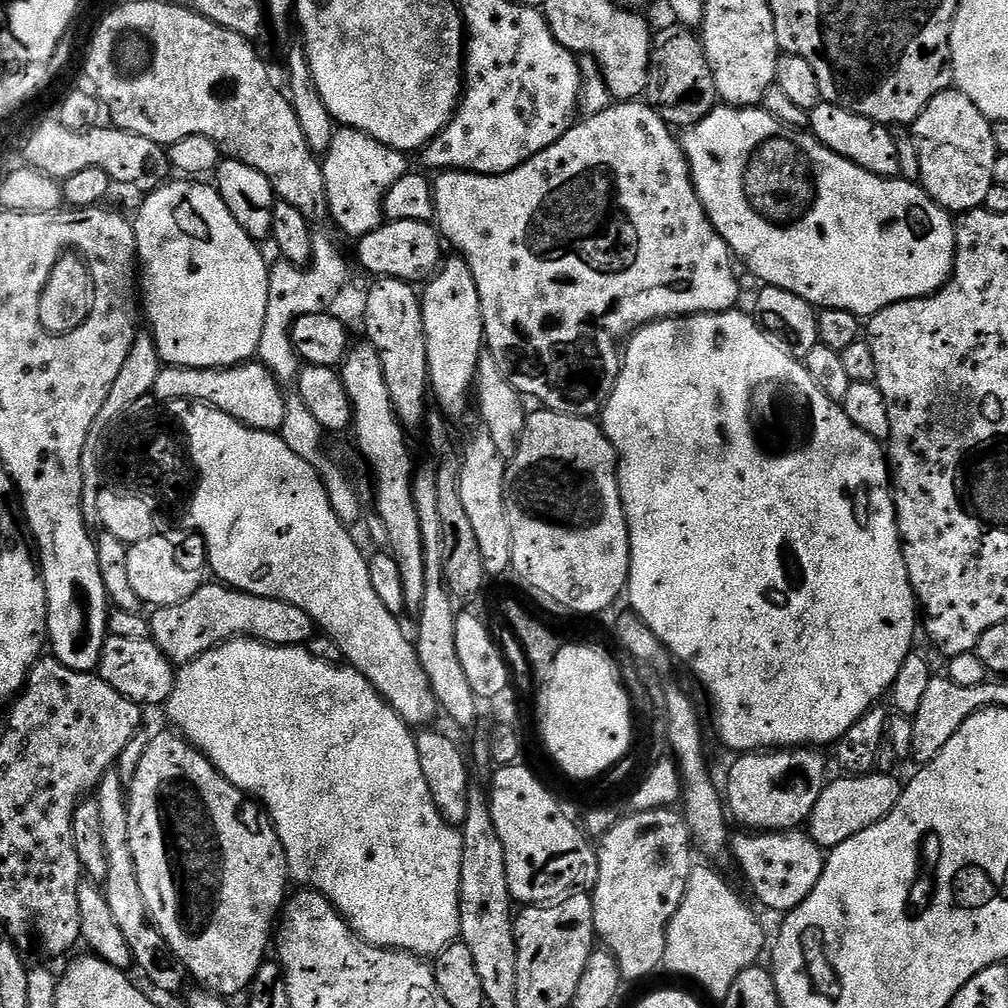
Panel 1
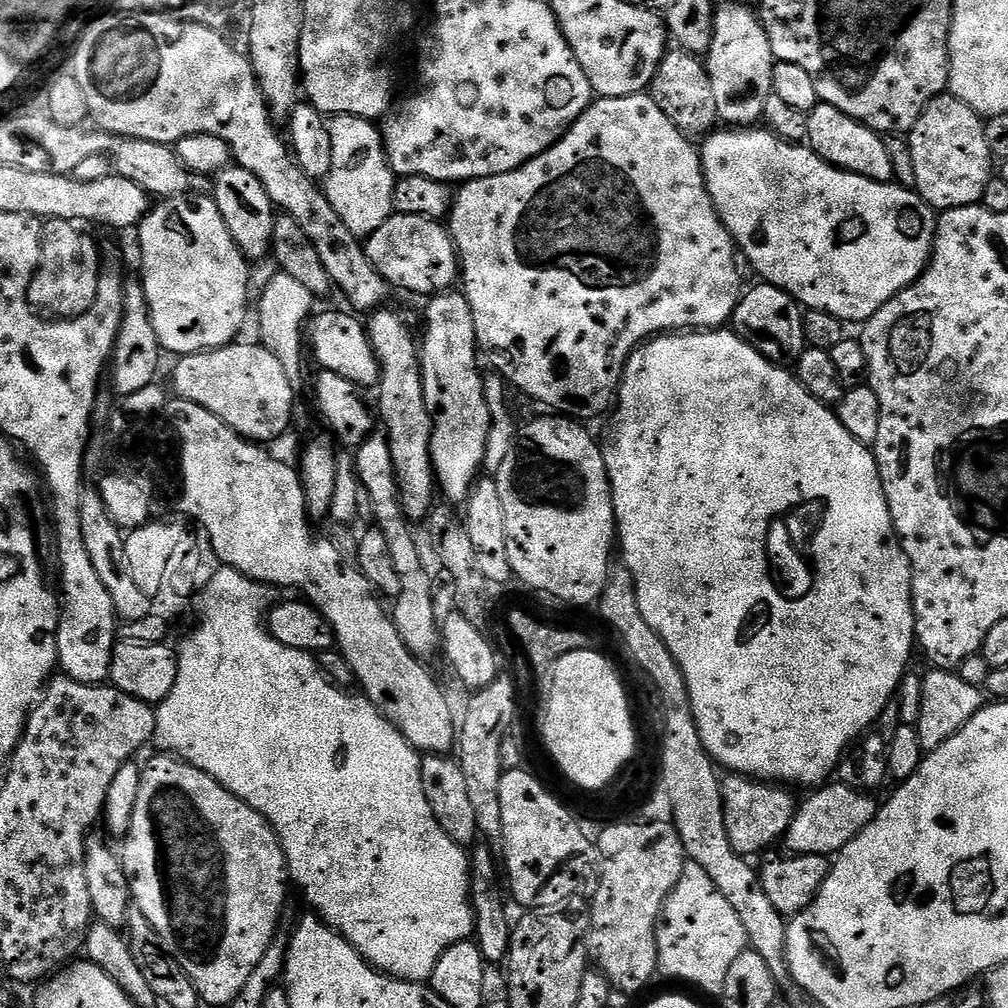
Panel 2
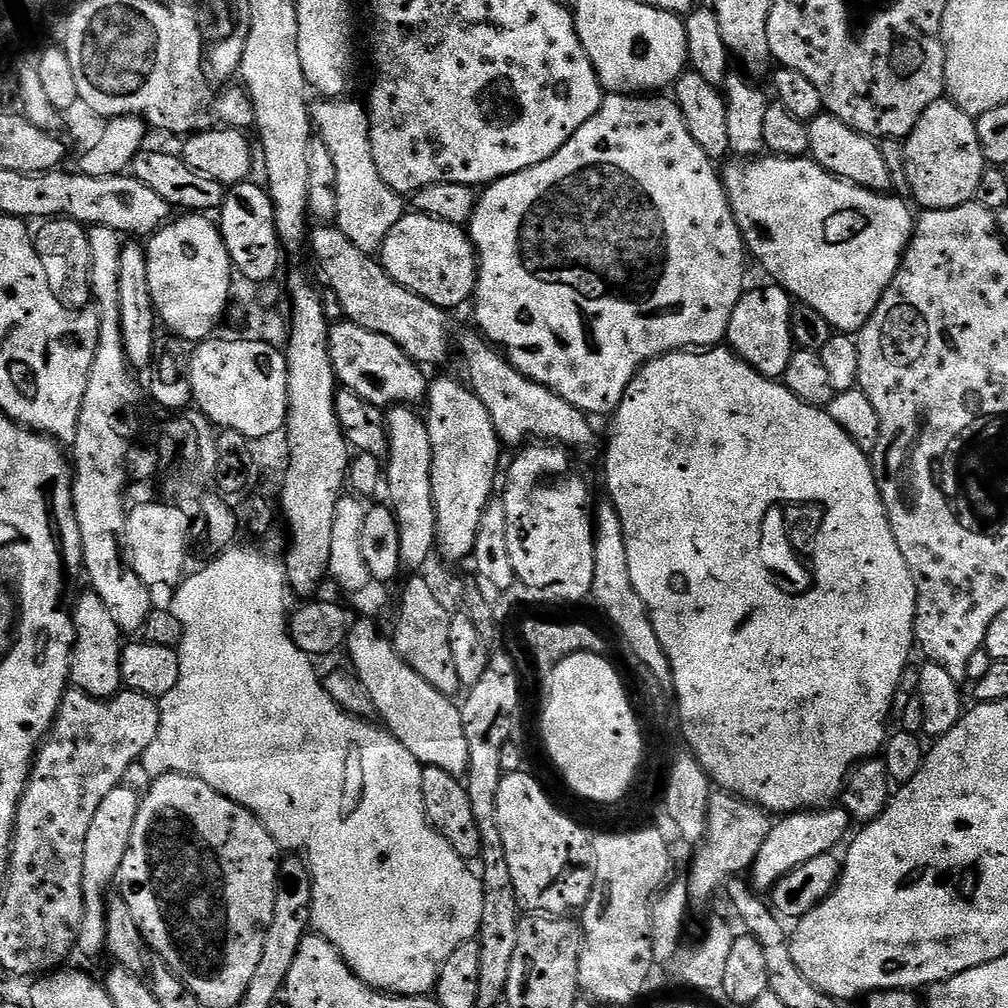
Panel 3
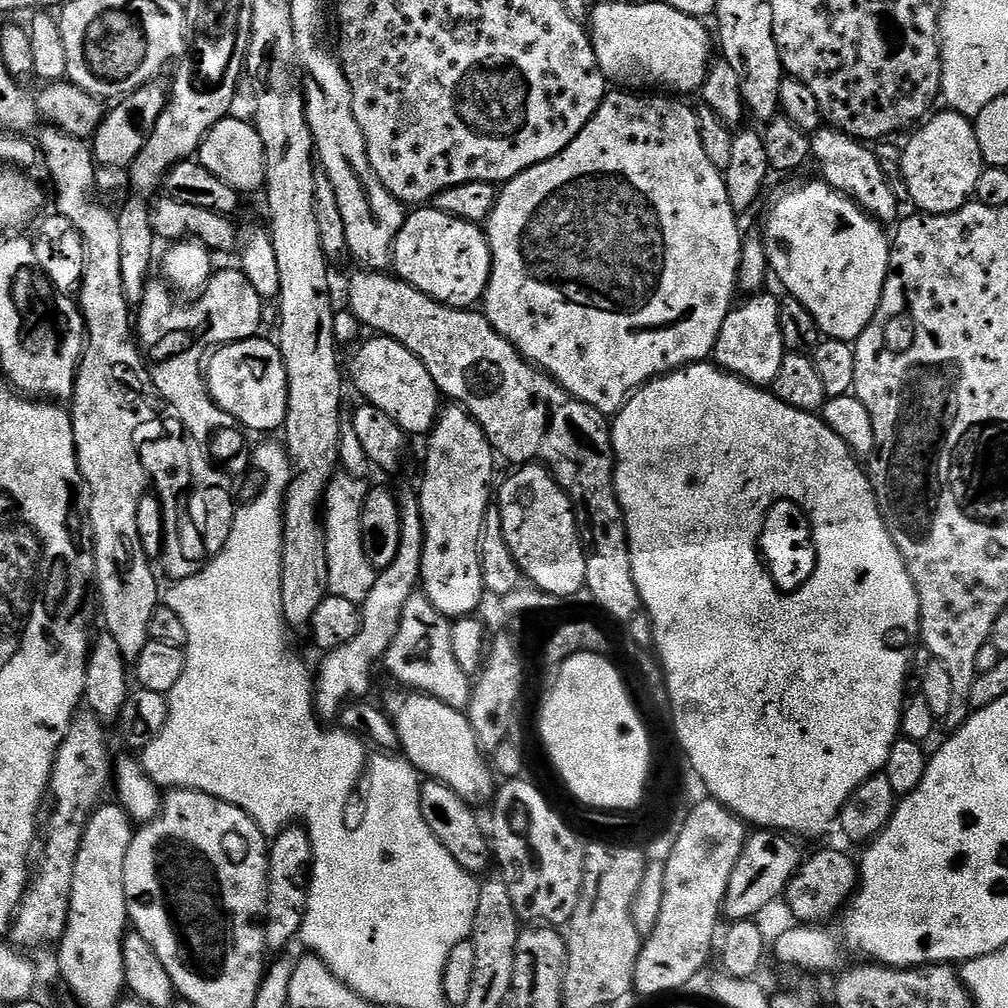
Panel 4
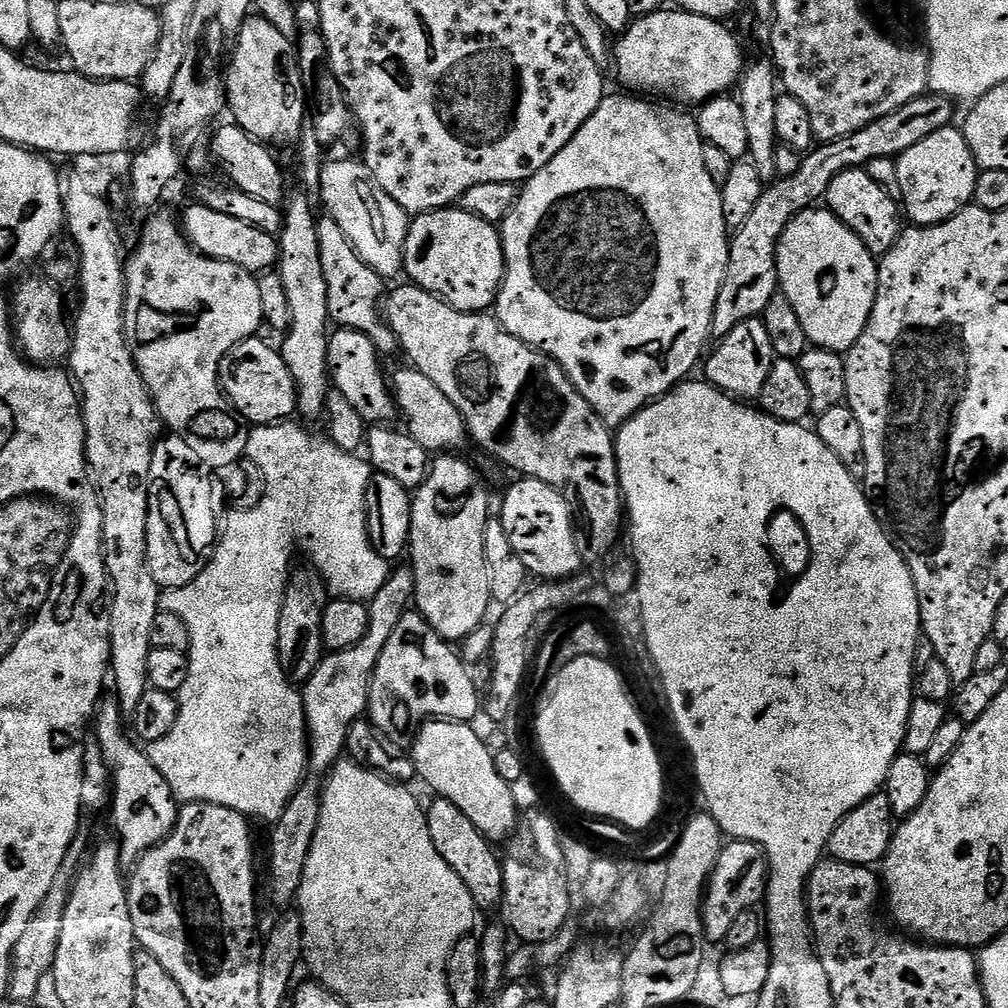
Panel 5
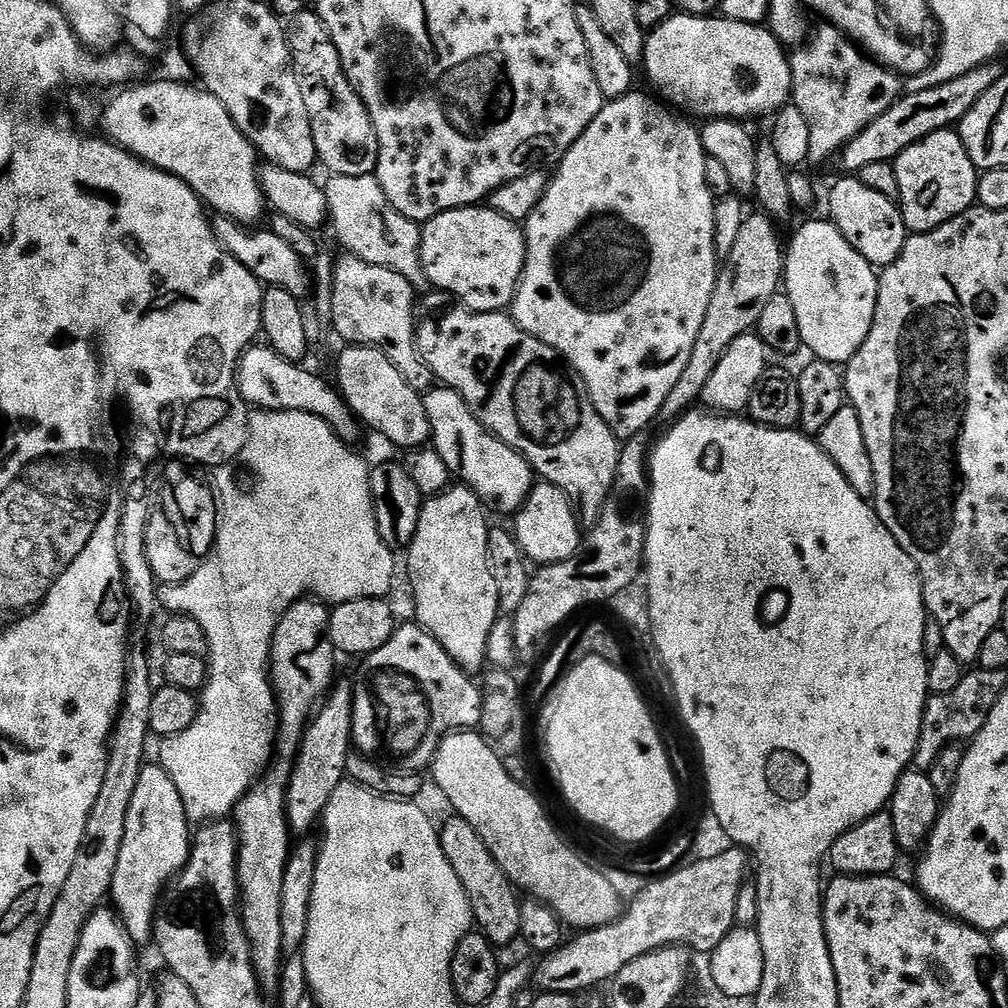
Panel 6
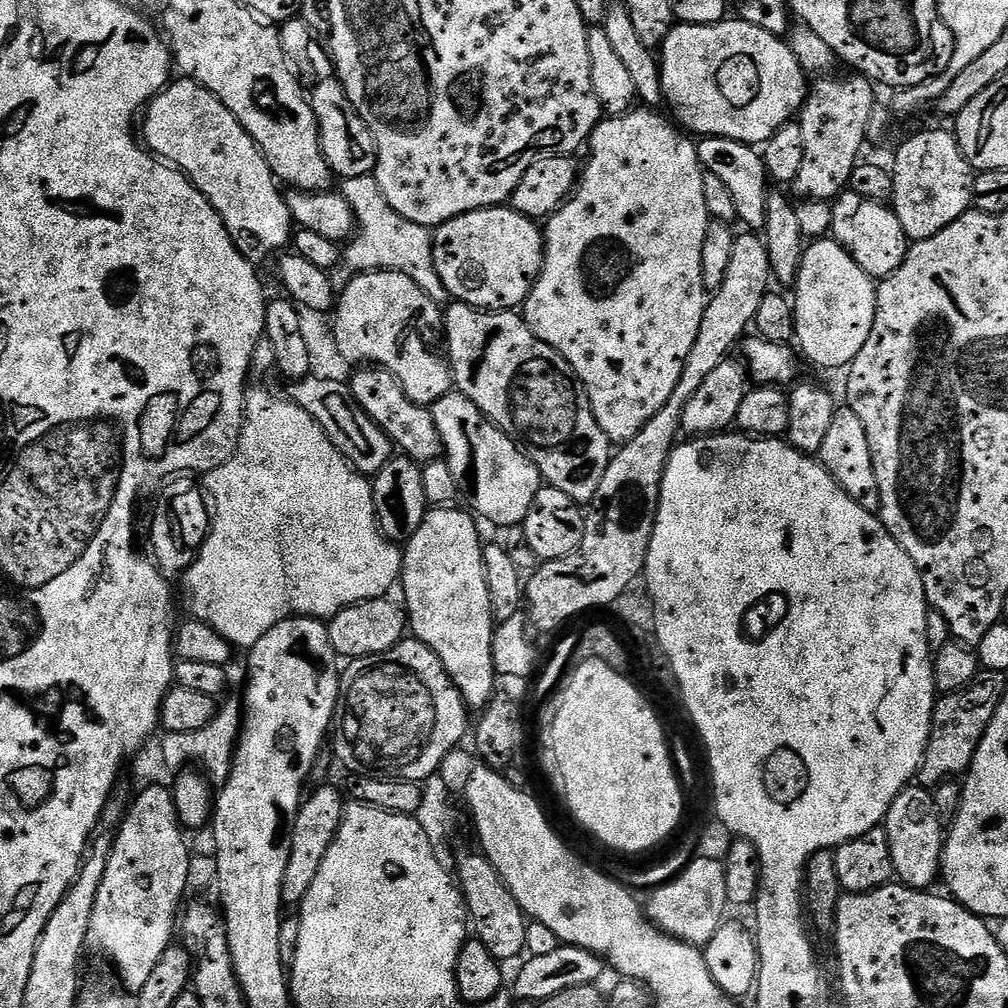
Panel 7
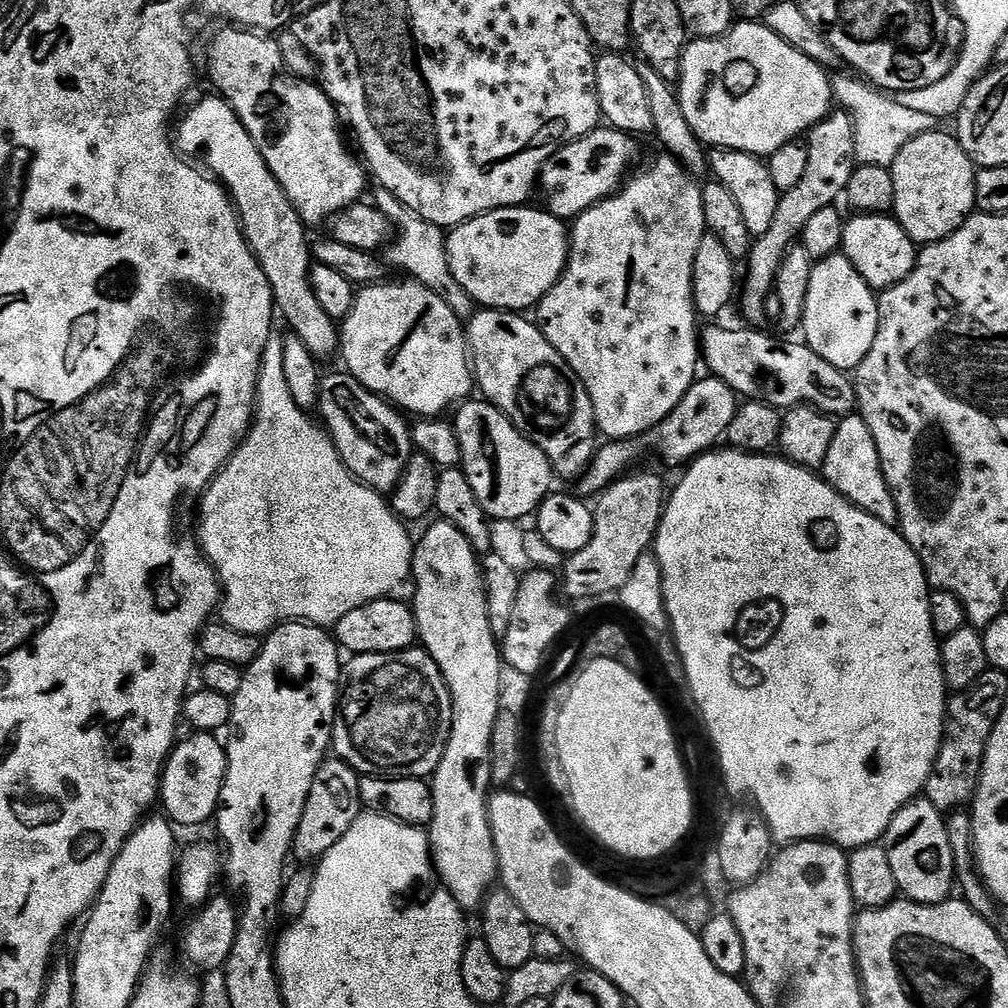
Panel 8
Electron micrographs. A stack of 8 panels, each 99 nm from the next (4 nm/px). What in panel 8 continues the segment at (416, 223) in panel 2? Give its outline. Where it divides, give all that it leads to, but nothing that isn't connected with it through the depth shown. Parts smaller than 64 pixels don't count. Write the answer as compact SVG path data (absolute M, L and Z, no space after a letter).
M532 207L499 208L458 224L447 233L444 249L448 255L450 274L454 274L458 286L462 286L462 290L466 290L477 305L505 312L527 313L539 305L540 299L564 273L570 255L569 225L543 207Z

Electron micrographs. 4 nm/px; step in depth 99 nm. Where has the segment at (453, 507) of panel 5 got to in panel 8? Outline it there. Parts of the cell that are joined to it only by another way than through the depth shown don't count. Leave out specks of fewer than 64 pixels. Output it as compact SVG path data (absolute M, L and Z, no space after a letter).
M437 519L436 524L432 524L424 532L421 540L415 541L412 549L412 575L411 583L416 583L416 593L410 599L410 607L413 614L416 615L416 634L419 643L425 652L434 658L446 686L450 690L452 699L452 729L448 735L446 750L438 762L436 771L430 777L432 786L432 797L434 798L434 818L430 827L427 829L428 842L432 850L432 863L434 865L435 875L440 877L440 882L444 889L454 897L458 906L465 910L471 908L479 909L483 905L489 892L493 891L494 885L498 880L498 861L496 858L496 843L492 837L492 823L488 820L488 801L490 799L490 789L493 787L491 780L491 735L494 731L494 722L500 714L499 702L499 672L502 667L502 648L498 643L498 637L490 630L490 618L488 617L488 607L486 606L486 594L484 593L484 573L482 571L482 560L477 552L466 542L466 536L458 526L448 523L447 520Z

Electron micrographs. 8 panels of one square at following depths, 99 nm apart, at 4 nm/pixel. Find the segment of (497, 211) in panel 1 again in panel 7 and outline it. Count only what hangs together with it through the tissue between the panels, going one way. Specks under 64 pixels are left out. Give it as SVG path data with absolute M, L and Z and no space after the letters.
M636 106L620 116L601 119L596 125L586 144L588 165L585 168L583 165L579 173L578 187L557 212L547 217L543 225L544 265L522 305L523 318L532 333L554 350L558 350L558 354L562 354L566 362L570 362L574 374L578 374L598 426L602 426L604 433L616 446L634 438L634 434L638 434L638 430L642 430L642 426L646 426L646 422L654 418L654 414L658 414L662 406L666 406L666 398L674 394L674 386L678 386L678 378L682 378L682 366L686 366L686 358L690 358L690 349L694 346L694 338L698 338L698 326L702 326L706 303L706 289L702 278L702 242L706 242L710 217L706 210L706 197L702 194L705 171L700 166L696 144L688 141L689 137L675 123L668 124L667 115L664 117L659 116L660 114L647 106Z

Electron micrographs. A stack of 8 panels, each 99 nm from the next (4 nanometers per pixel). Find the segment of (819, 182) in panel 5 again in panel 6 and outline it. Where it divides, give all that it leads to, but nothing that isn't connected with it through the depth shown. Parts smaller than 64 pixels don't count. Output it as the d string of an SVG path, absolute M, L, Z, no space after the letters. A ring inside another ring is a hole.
M992 62L983 68L975 68L958 78L950 78L950 82L942 82L938 86L930 86L930 90L918 90L901 95L886 110L886 114L878 114L862 134L858 134L842 150L844 161L841 162L841 173L859 174L866 166L874 162L894 162L910 146L922 142L922 138L930 138L930 134L952 130L960 121L974 110L978 98L994 86L1002 75L999 63ZM763 214L755 215L745 215L742 230L738 230L738 239L734 241L730 254L723 257L719 265L714 294L710 294L710 306L706 306L706 318L702 321L702 330L698 330L698 339L694 342L690 362L686 362L686 370L682 370L678 382L674 382L674 390L670 390L666 402L662 402L662 410L659 415L661 421L675 422L685 412L697 407L702 390L706 390L706 381L710 379L710 374L714 374L714 370L718 370L718 362L722 362L722 354L730 350L730 342L734 342L734 338L742 334L753 331L758 318L762 318L762 309L770 303L770 298L774 298L781 291L786 248L783 243L780 245L780 232L776 229L779 228L777 221Z

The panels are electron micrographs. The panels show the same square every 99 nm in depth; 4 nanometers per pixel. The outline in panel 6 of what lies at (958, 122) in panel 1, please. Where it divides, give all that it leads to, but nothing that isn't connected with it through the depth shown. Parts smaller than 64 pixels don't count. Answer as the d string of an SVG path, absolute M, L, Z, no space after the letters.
M945 130L930 134L930 138L922 138L922 142L902 150L894 163L898 174L900 213L909 233L934 230L977 203L978 169L970 154L966 154L959 131Z

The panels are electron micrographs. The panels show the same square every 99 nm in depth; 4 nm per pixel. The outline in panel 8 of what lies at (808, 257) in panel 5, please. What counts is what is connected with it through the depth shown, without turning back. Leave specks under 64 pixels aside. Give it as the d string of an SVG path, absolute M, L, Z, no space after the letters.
M843 254L827 256L813 263L810 290L803 293L804 336L807 345L845 374L851 373L870 354L874 334L878 334L877 293L854 270Z

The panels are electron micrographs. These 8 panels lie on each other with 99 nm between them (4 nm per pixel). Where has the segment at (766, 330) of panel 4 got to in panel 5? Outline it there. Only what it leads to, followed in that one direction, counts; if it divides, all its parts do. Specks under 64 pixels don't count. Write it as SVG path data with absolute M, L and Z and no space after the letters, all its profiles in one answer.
M763 319L747 320L742 326L734 326L730 334L726 334L716 349L711 349L706 363L703 365L703 379L712 384L720 392L725 392L741 402L755 401L762 394L762 386L766 386L766 378L770 378L772 364L777 360L776 351L770 342L770 334L766 334Z

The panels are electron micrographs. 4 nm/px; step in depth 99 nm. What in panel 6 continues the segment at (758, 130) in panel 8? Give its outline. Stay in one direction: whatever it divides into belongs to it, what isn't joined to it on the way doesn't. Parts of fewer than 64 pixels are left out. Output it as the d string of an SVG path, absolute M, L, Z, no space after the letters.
M673 14L647 33L642 71L648 75L649 82L660 91L658 96L661 101L667 102L673 109L683 110L689 117L701 116L701 121L704 122L748 122L751 116L771 117L791 101L792 71L788 65L789 59L785 45L778 43L767 27L712 16Z

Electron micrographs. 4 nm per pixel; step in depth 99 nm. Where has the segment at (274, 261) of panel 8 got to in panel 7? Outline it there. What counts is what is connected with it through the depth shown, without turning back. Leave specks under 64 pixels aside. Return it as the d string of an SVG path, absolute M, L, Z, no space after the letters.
M173 79L164 91L148 101L143 116L142 140L147 151L179 168L190 183L207 198L210 206L218 210L229 232L233 234L245 232L250 239L257 240L268 252L279 253L284 250L279 248L284 248L287 244L289 247L293 243L294 221L280 181L272 173L272 167L266 162L254 138L250 138L250 134L240 125L238 118L234 118L234 114L230 114L228 107L214 94L210 94L210 90L206 90L194 80Z

